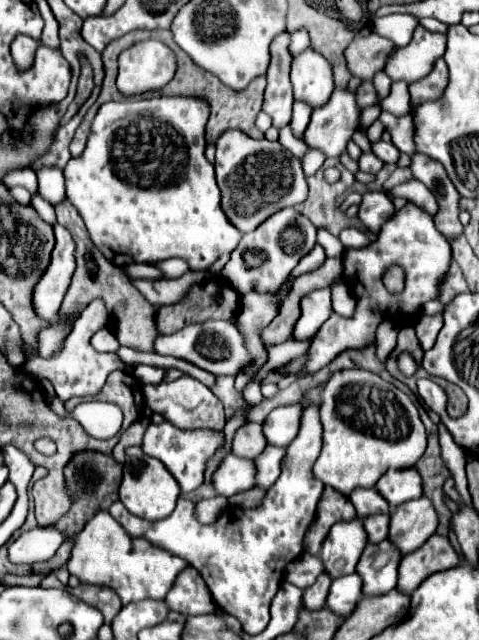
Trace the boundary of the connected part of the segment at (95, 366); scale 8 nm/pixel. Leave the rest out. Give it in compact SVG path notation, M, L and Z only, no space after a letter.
M91 301L91 305L87 305L87 309L83 309L83 313L79 315L79 319L75 321L67 341L63 343L63 349L59 353L55 353L51 359L45 359L36 355L32 359L27 360L21 368L23 372L27 372L34 378L47 378L53 387L55 393L61 401L71 399L71 397L87 397L87 395L97 395L107 379L107 375L111 371L117 369L127 369L127 365L115 355L115 353L99 353L89 345L89 339L95 331L99 331L107 321L107 309L103 305L103 301Z

